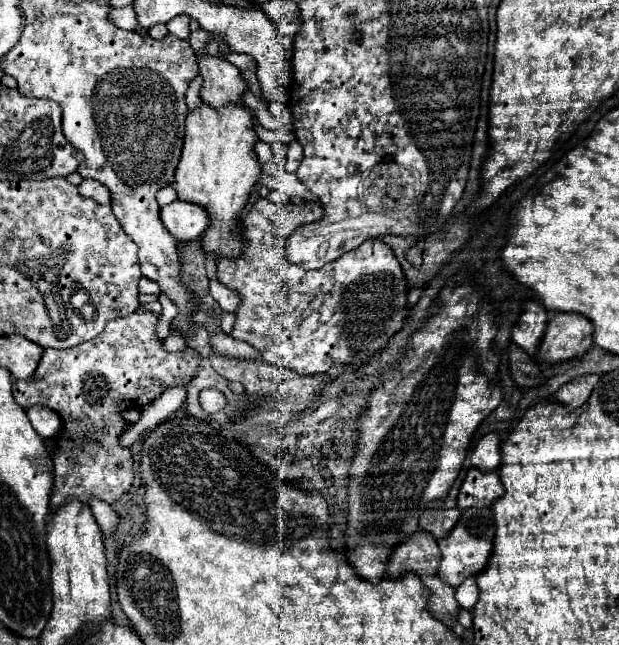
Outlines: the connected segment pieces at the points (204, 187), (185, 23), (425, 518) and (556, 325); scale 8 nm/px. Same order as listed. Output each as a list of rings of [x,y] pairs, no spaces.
[[[201,105],[201,109],[187,117],[185,143],[173,187],[179,201],[201,205],[209,213],[209,227],[203,233],[201,249],[213,257],[233,259],[245,251],[245,239],[239,235],[239,215],[261,175],[261,165],[253,149],[257,133],[251,121],[251,109],[239,109],[239,105],[229,105],[227,109],[207,109],[207,105]]]
[[[179,15],[179,17],[171,19],[171,21],[167,23],[167,29],[169,29],[171,35],[175,35],[175,37],[179,37],[179,39],[189,39],[189,17]]]
[[[427,509],[421,515],[419,529],[431,533],[435,539],[443,539],[453,531],[459,515],[459,509]]]
[[[557,313],[551,317],[539,347],[539,363],[563,363],[587,353],[593,345],[593,325],[577,313]]]

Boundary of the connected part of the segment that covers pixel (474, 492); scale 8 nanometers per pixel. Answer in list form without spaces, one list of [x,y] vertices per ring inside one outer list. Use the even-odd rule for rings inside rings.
[[[469,469],[457,505],[459,509],[467,507],[491,507],[493,501],[503,497],[505,489],[499,481],[497,471],[479,471],[479,469]]]

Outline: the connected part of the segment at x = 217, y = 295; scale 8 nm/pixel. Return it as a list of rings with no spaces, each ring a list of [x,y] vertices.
[[[211,281],[211,297],[219,303],[219,307],[223,309],[223,311],[235,311],[237,307],[239,307],[239,293],[237,291],[233,291],[233,289],[229,289],[229,287],[225,287],[223,283],[219,283],[219,281]]]

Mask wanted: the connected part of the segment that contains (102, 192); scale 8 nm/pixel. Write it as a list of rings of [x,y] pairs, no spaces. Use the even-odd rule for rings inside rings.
[[[83,179],[83,183],[79,185],[79,193],[83,193],[83,197],[89,197],[101,205],[111,205],[109,189],[95,179]]]

